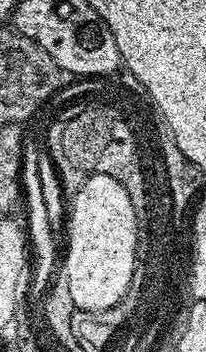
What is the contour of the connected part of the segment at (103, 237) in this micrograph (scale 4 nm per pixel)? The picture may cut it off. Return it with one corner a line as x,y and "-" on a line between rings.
94,174
70,199
69,217
65,222
67,234
67,254
63,270
68,274
69,292
73,295
73,304
77,310
104,310
113,308
115,302
127,285
128,274
131,273
132,242
137,228
133,204
129,200
129,192
113,180
113,176

